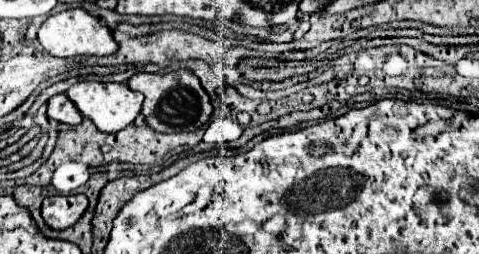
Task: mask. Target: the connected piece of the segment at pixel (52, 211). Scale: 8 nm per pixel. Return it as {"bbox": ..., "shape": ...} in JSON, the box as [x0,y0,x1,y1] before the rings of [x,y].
{"bbox":[42,195,86,229],"shape":[[[52,195],[42,203],[42,217],[52,229],[66,229],[82,217],[86,207],[86,195]]]}

